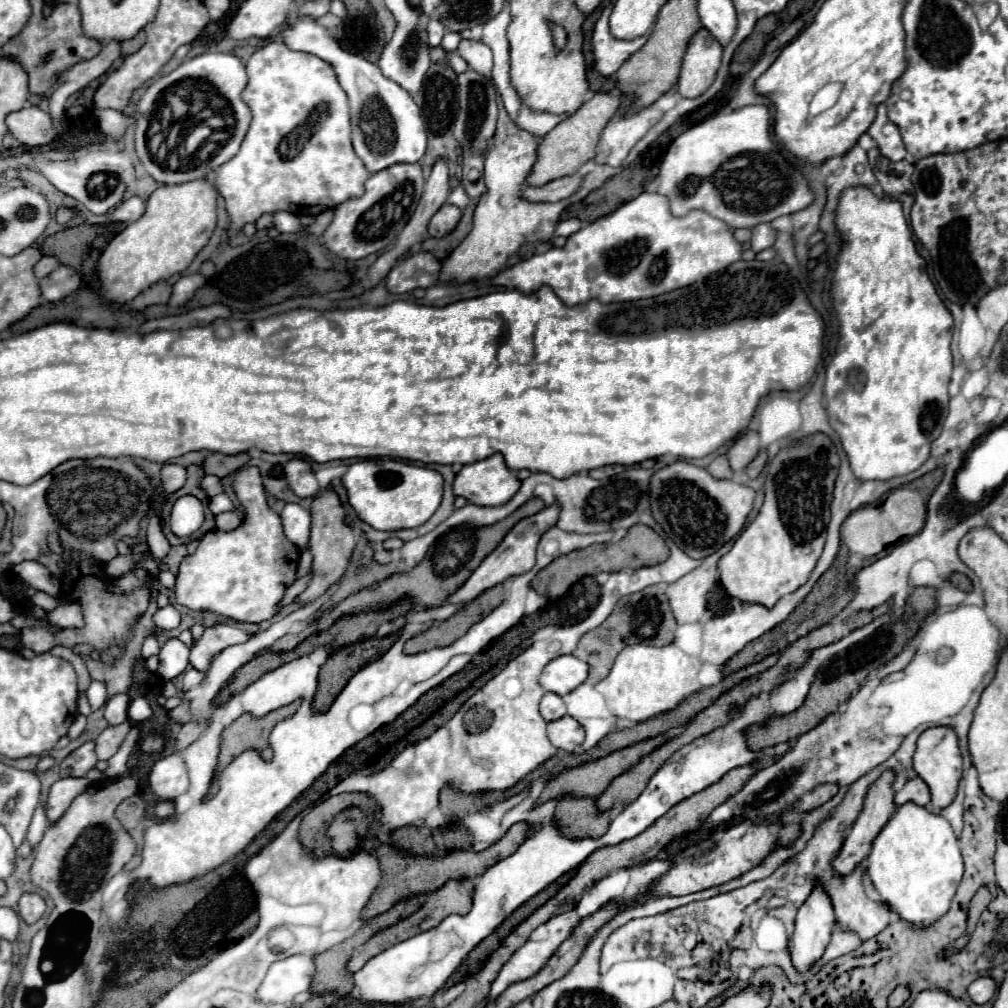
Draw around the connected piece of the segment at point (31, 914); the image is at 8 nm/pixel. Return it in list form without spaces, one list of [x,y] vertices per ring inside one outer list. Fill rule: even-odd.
[[[25,893],[19,901],[19,915],[25,923],[35,923],[45,911],[45,901],[37,893]]]

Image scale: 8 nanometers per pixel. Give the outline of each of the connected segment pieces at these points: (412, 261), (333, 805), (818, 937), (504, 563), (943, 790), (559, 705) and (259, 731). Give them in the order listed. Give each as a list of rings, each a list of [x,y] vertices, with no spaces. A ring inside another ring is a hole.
[[[415,253],[403,261],[399,261],[391,273],[385,279],[385,287],[389,293],[399,295],[399,293],[407,293],[413,291],[417,287],[431,287],[431,285],[439,285],[439,269],[441,263],[437,257],[433,257],[431,253]]]
[[[343,793],[343,795],[335,795],[325,799],[323,803],[315,805],[301,821],[299,825],[299,835],[297,839],[301,841],[303,847],[311,849],[311,853],[315,857],[323,857],[331,853],[331,845],[329,839],[325,837],[325,829],[329,827],[331,819],[345,807],[349,805],[359,805],[367,811],[371,811],[375,807],[373,799],[367,795],[355,795],[355,793]]]
[[[815,881],[809,897],[797,911],[795,933],[789,941],[793,965],[799,971],[807,971],[825,951],[831,941],[831,931],[835,927],[835,915],[831,899],[823,891],[823,885]]]
[[[553,503],[553,505],[545,507],[543,511],[539,511],[537,515],[521,519],[521,521],[505,535],[505,539],[499,543],[499,547],[497,547],[491,555],[487,555],[487,559],[483,559],[483,563],[473,571],[473,575],[467,579],[467,583],[465,583],[457,593],[453,593],[447,601],[449,601],[449,603],[465,603],[465,601],[471,601],[471,599],[475,599],[479,593],[483,593],[485,589],[491,589],[491,587],[503,583],[505,579],[509,579],[509,577],[513,577],[513,575],[521,575],[521,573],[531,571],[533,565],[535,565],[537,543],[539,543],[541,535],[543,535],[549,527],[553,527],[553,525],[557,523],[559,511],[561,511],[559,503]]]
[[[931,727],[923,731],[917,739],[917,749],[913,755],[913,769],[917,775],[929,785],[931,803],[935,809],[947,807],[957,793],[957,785],[961,779],[961,753],[957,747],[957,735],[951,727]]]
[[[545,693],[543,695],[539,711],[541,711],[541,717],[545,721],[555,721],[555,719],[561,719],[563,715],[567,715],[563,699],[559,695],[555,695],[555,693]]]
[[[299,701],[287,707],[281,707],[277,711],[271,711],[263,719],[255,719],[251,715],[241,715],[239,719],[235,719],[221,735],[223,741],[221,741],[221,751],[217,759],[217,771],[225,769],[231,763],[231,759],[239,757],[245,749],[257,749],[265,761],[271,761],[273,753],[269,747],[269,733],[279,721],[291,717],[297,711],[297,707],[299,707]]]

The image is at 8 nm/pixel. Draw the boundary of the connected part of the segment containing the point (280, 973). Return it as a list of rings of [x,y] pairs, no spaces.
[[[293,955],[275,961],[257,989],[257,1001],[265,1005],[291,1003],[295,995],[309,989],[313,975],[315,975],[313,957]]]

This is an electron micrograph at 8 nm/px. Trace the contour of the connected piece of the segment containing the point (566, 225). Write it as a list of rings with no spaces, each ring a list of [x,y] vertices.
[[[573,217],[573,219],[565,219],[565,221],[561,221],[561,223],[557,225],[557,231],[555,231],[555,235],[563,235],[563,237],[569,237],[571,233],[579,231],[581,227],[583,227],[583,223],[581,223],[577,217]]]

